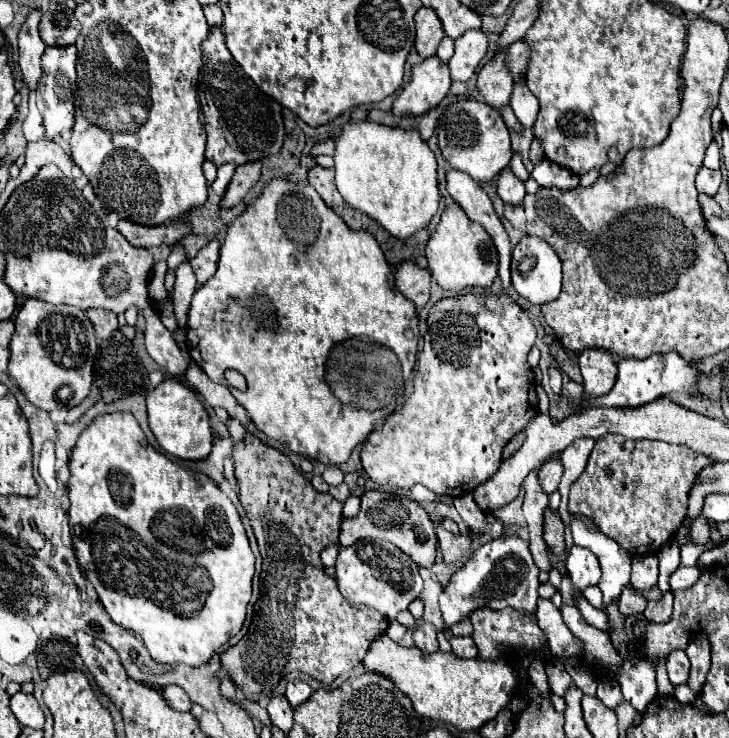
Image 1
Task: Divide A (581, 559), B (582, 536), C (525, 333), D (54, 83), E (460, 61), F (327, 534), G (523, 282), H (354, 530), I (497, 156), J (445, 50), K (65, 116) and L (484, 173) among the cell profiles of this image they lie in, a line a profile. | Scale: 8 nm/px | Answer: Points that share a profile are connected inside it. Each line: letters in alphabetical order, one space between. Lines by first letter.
A
B
C
D K
E
F
G
H
I L
J

